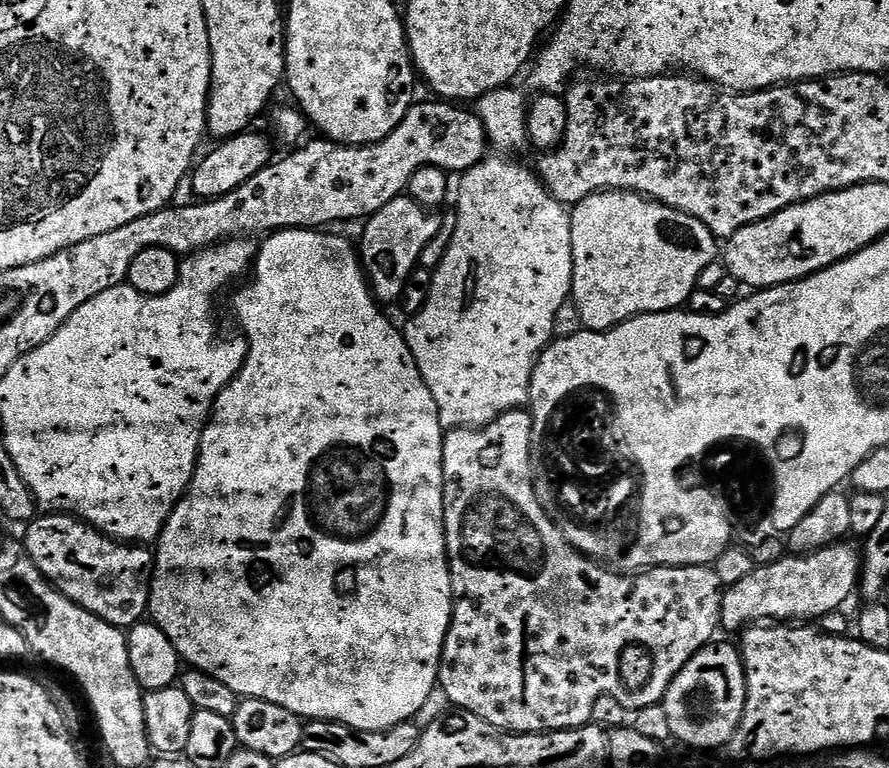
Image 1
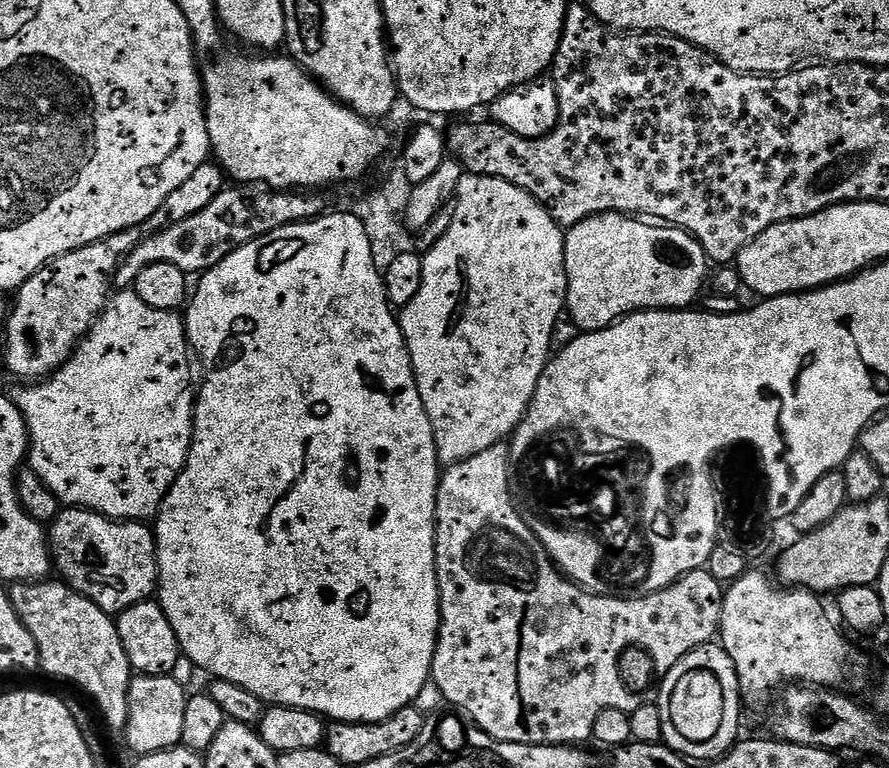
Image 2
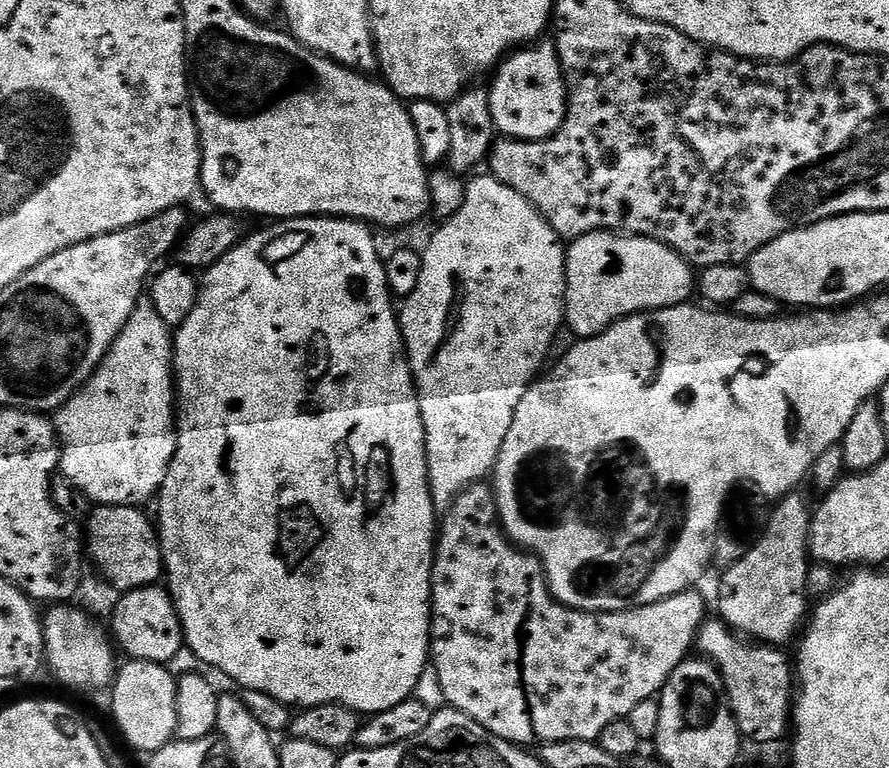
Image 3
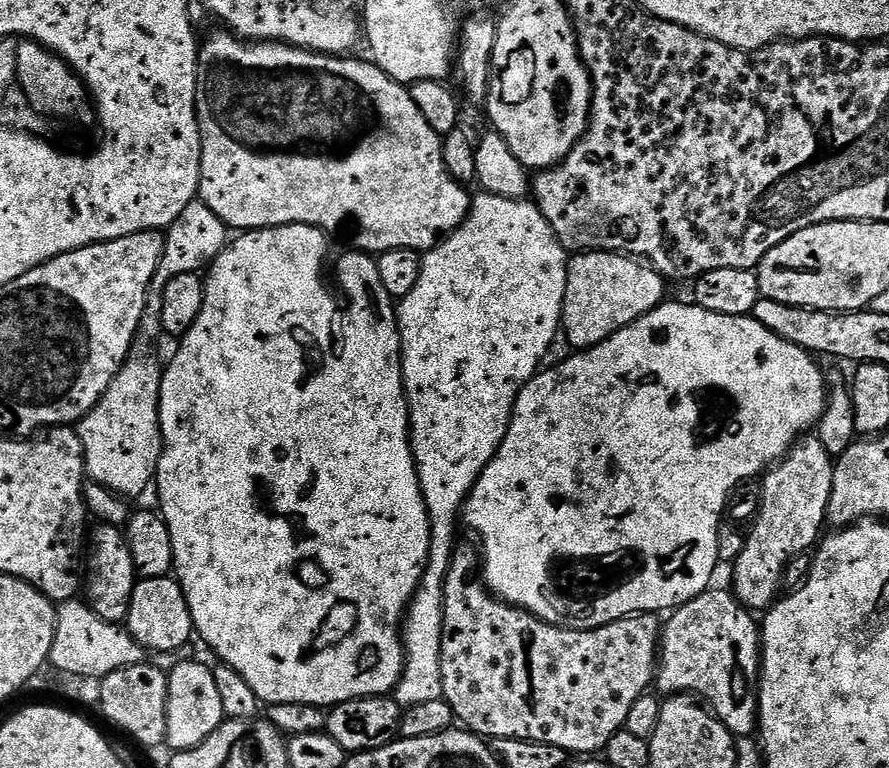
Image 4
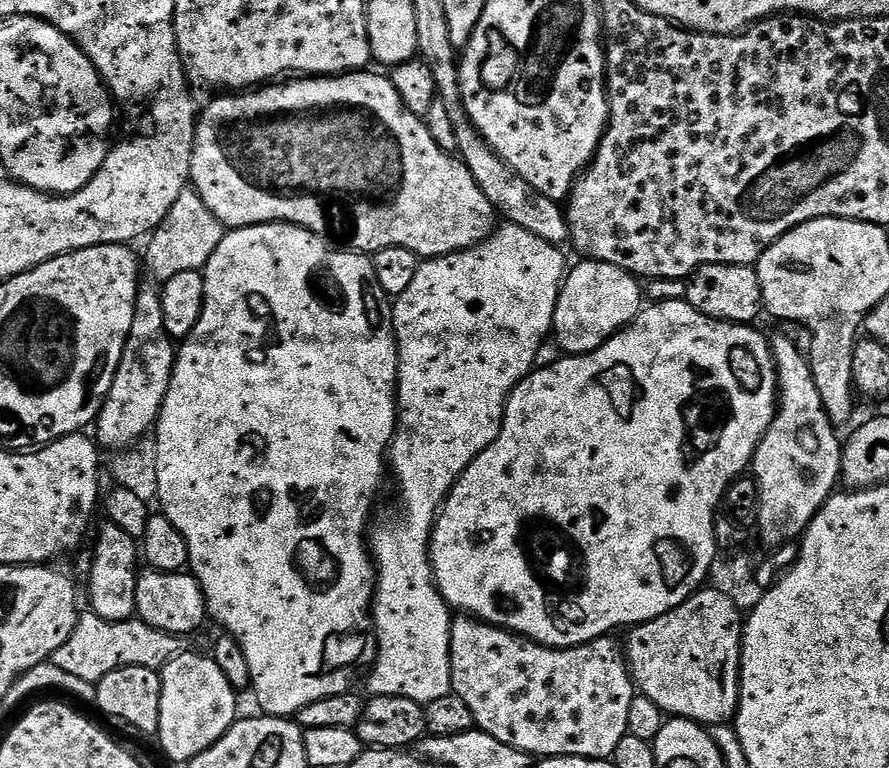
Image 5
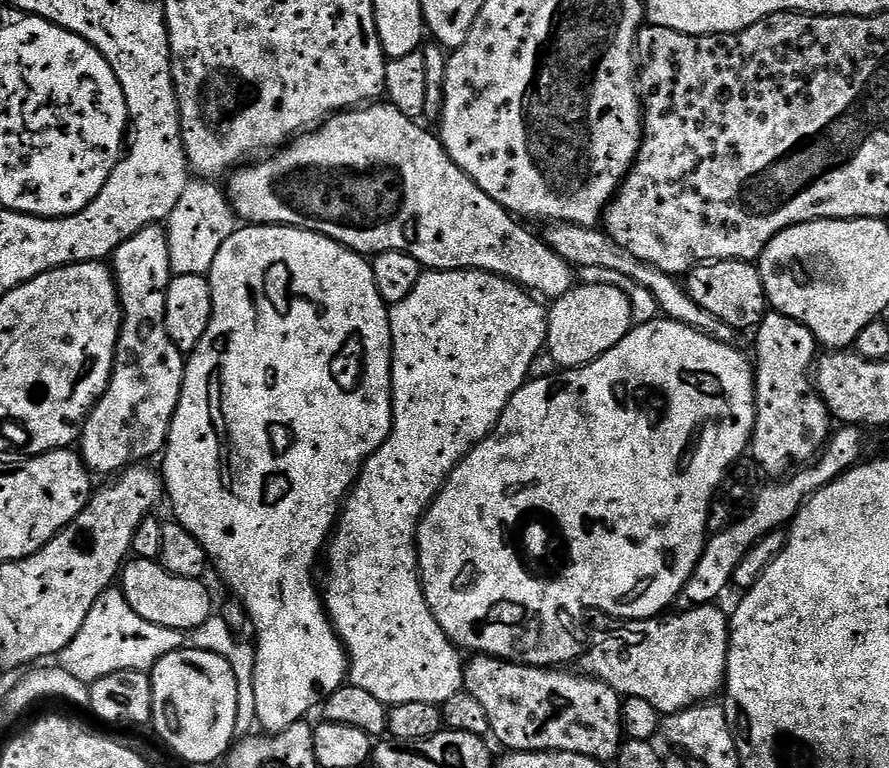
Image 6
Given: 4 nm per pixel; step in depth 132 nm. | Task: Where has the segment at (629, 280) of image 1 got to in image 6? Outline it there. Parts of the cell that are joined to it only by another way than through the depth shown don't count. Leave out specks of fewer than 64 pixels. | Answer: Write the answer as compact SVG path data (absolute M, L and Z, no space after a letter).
M577 283L569 292L551 301L546 351L561 369L580 368L618 346L633 326L632 304L622 289L612 284Z

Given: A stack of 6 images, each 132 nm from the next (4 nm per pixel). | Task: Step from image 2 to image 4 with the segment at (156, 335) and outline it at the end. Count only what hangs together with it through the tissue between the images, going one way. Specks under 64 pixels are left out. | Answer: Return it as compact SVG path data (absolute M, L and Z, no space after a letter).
M133 343L128 361L121 366L114 382L102 394L98 403L88 411L78 425L80 441L84 447L84 471L93 484L106 486L119 496L133 498L153 487L158 462L164 452L164 439L160 429L160 377L162 364L156 361L154 353L142 350L140 343Z

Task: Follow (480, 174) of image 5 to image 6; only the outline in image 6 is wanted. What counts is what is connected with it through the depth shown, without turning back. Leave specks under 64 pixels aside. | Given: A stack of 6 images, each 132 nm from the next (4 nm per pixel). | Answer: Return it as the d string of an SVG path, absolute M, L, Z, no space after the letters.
M552 222L545 228L548 229L542 232L544 243L549 244L554 250L554 254L558 254L558 258L562 258L565 262L571 264L573 269L601 268L604 272L617 272L618 275L633 280L638 287L645 288L652 295L653 302L664 311L661 313L667 319L682 322L710 338L722 341L724 344L735 345L737 343L737 328L722 322L718 318L714 318L714 314L702 310L702 306L698 306L698 302L694 302L694 298L690 298L687 287L681 281L680 284L676 281L679 279L673 273L663 272L654 266L643 264L638 258L634 258L632 254L622 250L622 246L618 246L618 242L611 240L607 232L599 227L583 228L577 224L557 224Z

